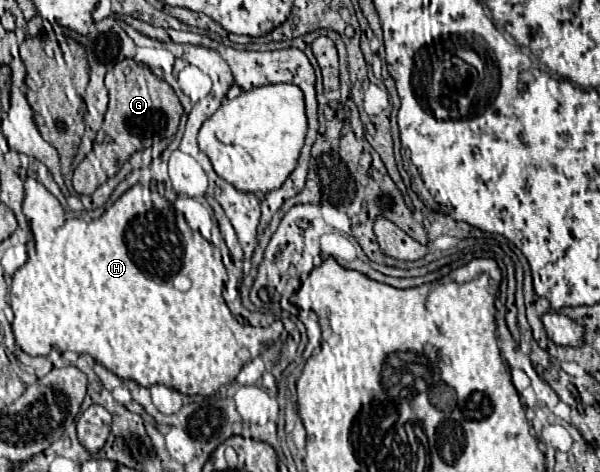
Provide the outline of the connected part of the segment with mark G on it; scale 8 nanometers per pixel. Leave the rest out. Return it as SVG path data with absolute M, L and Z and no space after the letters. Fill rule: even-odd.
M123 60L111 72L107 72L105 86L109 90L109 110L105 114L103 128L97 132L91 152L73 172L73 188L81 196L93 194L110 176L117 174L133 152L151 146L153 134L171 140L183 116L183 106L173 88L165 80L153 76L147 66L133 60ZM102 166L108 178L101 171Z

